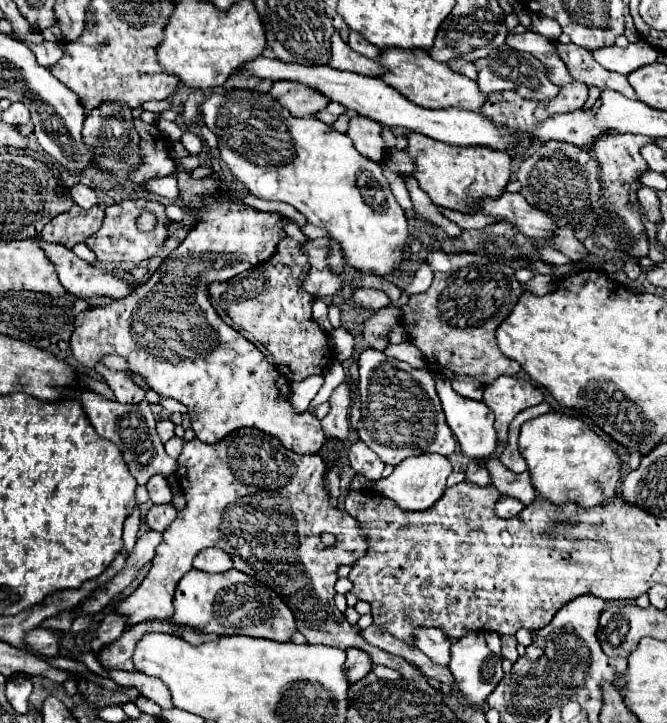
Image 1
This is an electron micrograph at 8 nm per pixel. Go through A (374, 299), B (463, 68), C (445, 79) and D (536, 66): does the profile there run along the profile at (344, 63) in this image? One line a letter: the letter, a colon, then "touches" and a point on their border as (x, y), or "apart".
A: apart
B: apart
C: touches (382, 65)
D: apart

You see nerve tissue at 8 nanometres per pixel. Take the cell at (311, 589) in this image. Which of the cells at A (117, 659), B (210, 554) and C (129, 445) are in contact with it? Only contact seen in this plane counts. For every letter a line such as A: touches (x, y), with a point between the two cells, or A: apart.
A: touches (150, 619)
B: touches (213, 546)
C: touches (176, 467)

